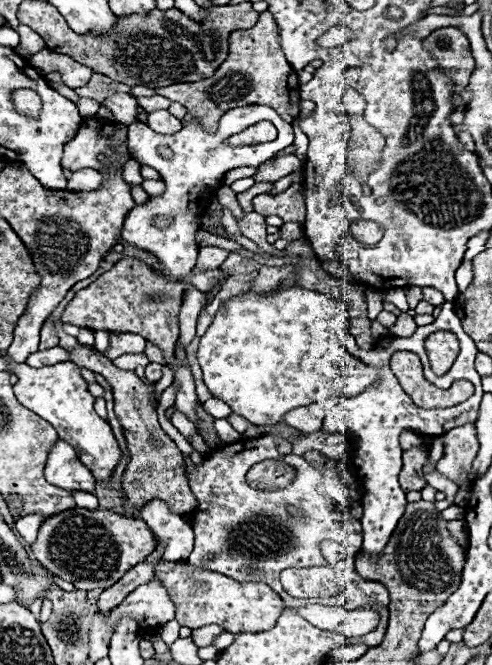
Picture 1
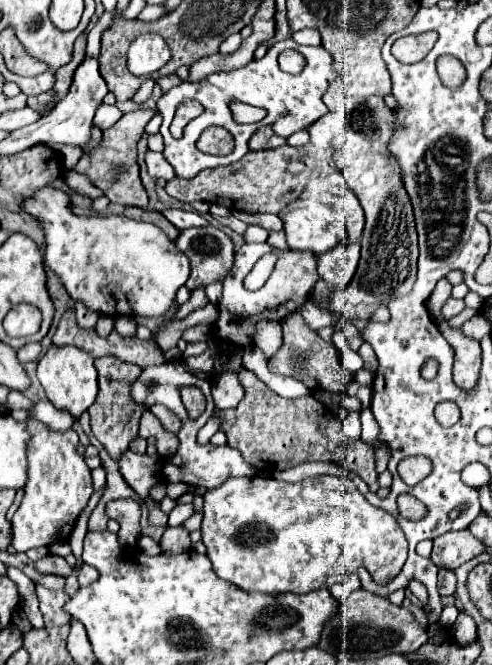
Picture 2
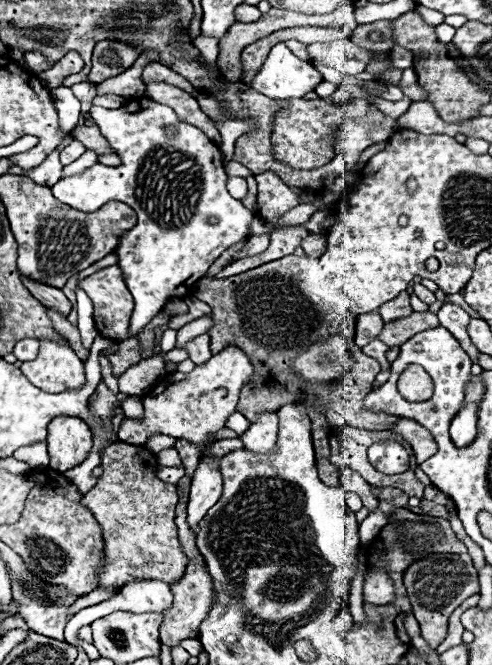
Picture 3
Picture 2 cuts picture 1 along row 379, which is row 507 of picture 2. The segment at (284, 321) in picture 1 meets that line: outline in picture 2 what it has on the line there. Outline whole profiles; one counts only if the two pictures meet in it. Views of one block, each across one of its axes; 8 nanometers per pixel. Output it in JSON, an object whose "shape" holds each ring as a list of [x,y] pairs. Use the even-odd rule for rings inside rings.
{"shape":[[[330,474],[304,478],[300,482],[260,476],[228,478],[222,486],[206,490],[204,494],[202,542],[206,544],[206,556],[218,578],[246,592],[264,594],[308,594],[312,590],[330,588],[356,574],[360,566],[364,566],[376,582],[384,584],[402,570],[408,556],[408,542],[396,518],[366,502],[348,476]]]}

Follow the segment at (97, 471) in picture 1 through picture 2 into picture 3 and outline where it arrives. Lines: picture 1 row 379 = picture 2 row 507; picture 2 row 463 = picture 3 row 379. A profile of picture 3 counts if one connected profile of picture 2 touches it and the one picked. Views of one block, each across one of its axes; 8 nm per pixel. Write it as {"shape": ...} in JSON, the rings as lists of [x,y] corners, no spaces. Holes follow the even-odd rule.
{"shape":[[[40,340],[36,360],[24,362],[20,370],[34,386],[54,394],[86,382],[82,360],[68,344],[60,344],[56,340]]]}

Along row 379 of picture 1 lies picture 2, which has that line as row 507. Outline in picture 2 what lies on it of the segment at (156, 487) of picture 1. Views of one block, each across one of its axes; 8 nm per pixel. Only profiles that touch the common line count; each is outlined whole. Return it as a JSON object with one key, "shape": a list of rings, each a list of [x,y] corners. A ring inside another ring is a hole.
{"shape":[[[112,500],[106,504],[106,514],[120,524],[118,542],[128,548],[136,546],[140,536],[140,504],[134,500]]]}

